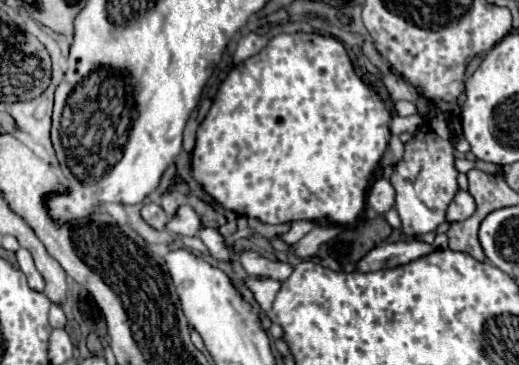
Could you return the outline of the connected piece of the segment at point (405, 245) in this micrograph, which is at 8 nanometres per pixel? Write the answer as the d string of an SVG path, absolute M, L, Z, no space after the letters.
M398 240L398 242L384 242L372 248L364 258L358 260L358 272L374 272L382 268L394 268L400 264L408 264L420 256L432 252L432 246L422 240Z

